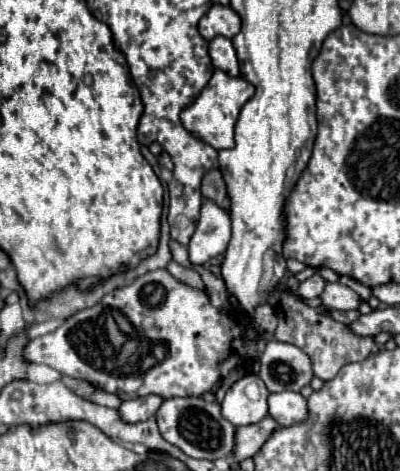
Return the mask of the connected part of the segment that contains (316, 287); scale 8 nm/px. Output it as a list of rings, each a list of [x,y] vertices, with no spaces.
[[[314,274],[312,278],[308,278],[306,282],[300,284],[298,288],[298,294],[304,298],[304,300],[310,300],[310,298],[316,298],[324,292],[326,288],[326,280],[320,276],[320,274]]]

